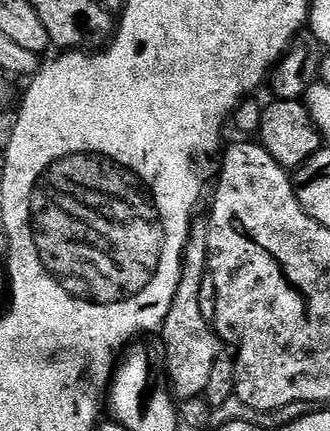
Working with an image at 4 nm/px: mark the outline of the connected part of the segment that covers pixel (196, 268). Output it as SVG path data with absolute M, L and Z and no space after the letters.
M202 219L195 220L190 227L190 238L182 256L182 274L176 287L176 299L172 299L168 319L164 319L160 330L162 345L166 348L166 373L170 376L171 385L169 388L179 402L205 394L208 377L212 375L212 367L216 367L220 356L220 338L214 332L211 318L200 311L200 287L203 279L208 276L209 230L209 224Z

